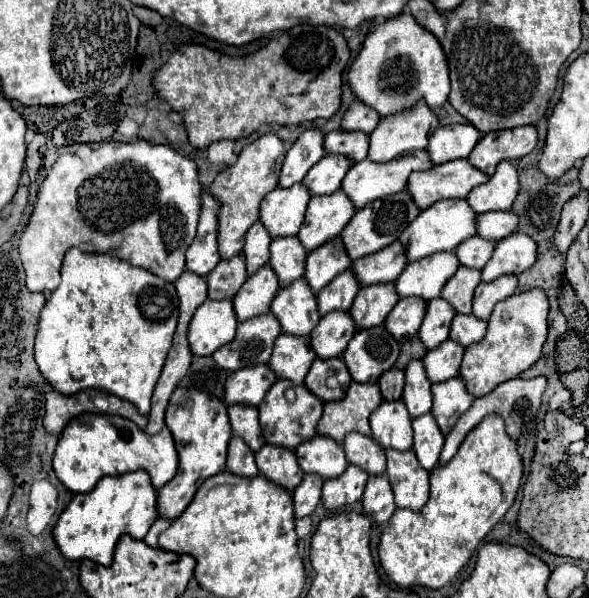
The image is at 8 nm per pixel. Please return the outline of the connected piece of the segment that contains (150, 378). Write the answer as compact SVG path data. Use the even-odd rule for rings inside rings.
M67 250L61 268L61 284L51 292L39 316L35 360L47 382L61 394L99 388L133 402L141 414L151 410L151 394L165 364L179 318L179 298L173 282L157 278L145 268L131 266L113 254Z

